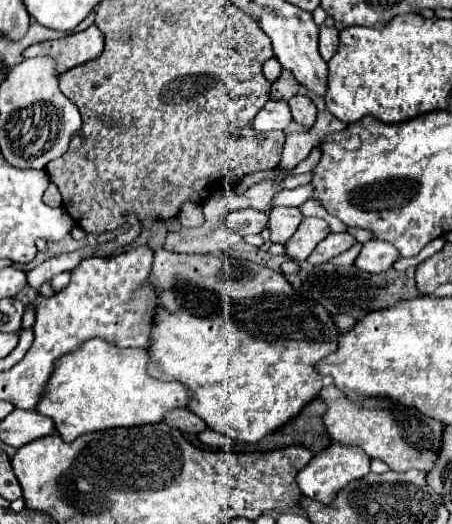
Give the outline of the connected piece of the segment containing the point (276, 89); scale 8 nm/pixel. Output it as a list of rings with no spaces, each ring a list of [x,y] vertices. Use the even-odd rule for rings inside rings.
[[[282,70],[278,80],[272,84],[270,98],[274,98],[274,100],[288,100],[288,98],[292,98],[298,92],[300,92],[300,84],[294,78],[294,74],[290,70]]]

